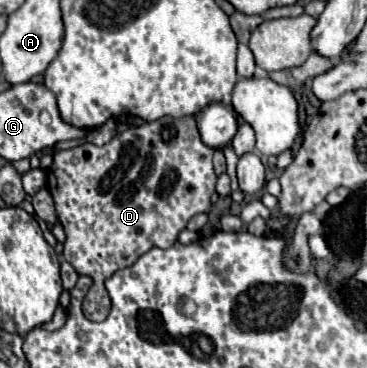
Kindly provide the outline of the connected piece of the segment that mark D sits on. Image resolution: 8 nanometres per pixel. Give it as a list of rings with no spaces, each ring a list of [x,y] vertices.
[[[191,116],[187,118],[161,118],[161,120],[155,120],[155,122],[147,122],[147,124],[141,124],[137,128],[127,128],[125,132],[117,134],[111,142],[103,144],[103,146],[95,146],[95,144],[79,144],[79,146],[73,146],[69,150],[61,150],[53,156],[53,164],[49,166],[49,174],[47,174],[47,182],[49,182],[49,192],[55,200],[55,208],[57,208],[57,216],[59,216],[59,222],[63,224],[63,230],[65,230],[65,250],[63,250],[63,258],[77,270],[77,274],[85,274],[85,276],[91,276],[93,278],[93,286],[91,286],[83,300],[83,312],[89,320],[105,320],[107,314],[111,310],[111,300],[108,292],[103,286],[107,278],[113,276],[113,272],[121,270],[121,268],[127,268],[131,264],[137,262],[139,256],[143,256],[145,252],[149,252],[151,248],[169,248],[177,242],[177,236],[181,230],[185,230],[189,218],[193,218],[195,214],[199,212],[209,212],[211,208],[211,194],[215,192],[215,172],[213,172],[213,148],[209,148],[207,144],[201,142],[201,136],[199,136],[199,130],[197,130],[197,124]]]

